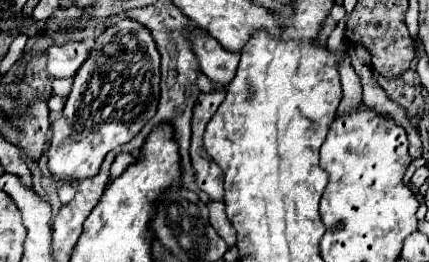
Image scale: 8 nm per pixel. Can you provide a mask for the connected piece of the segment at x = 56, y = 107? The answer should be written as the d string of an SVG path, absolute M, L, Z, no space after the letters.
M52 95L48 99L48 109L50 109L50 119L56 121L58 117L62 117L62 105L66 103L66 97L62 95Z

